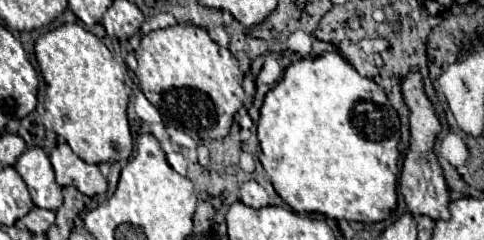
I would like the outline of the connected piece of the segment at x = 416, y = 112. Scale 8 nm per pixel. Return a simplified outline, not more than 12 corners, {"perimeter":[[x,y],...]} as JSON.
{"perimeter":[[418,73],[402,81],[410,149],[400,191],[408,213],[450,219],[432,151],[440,123]]}

